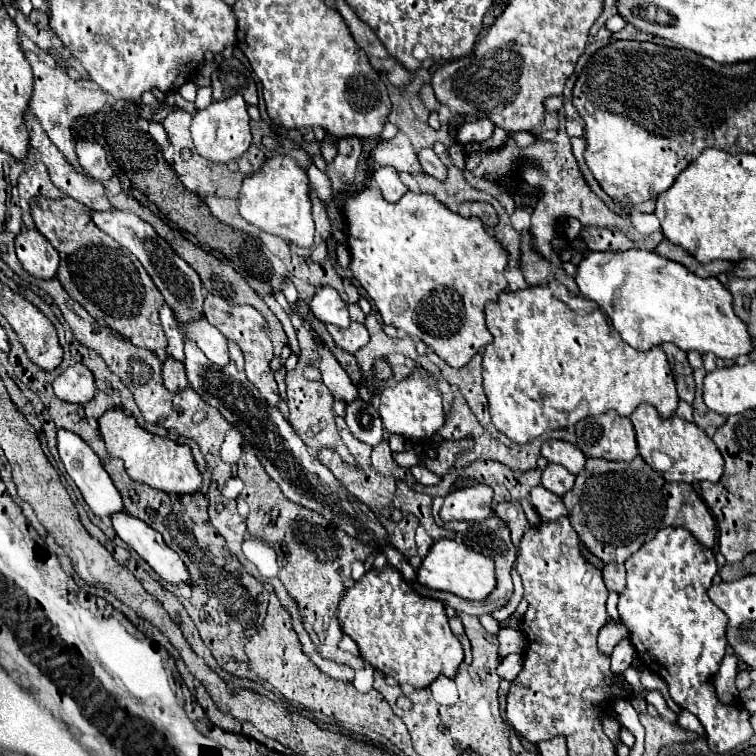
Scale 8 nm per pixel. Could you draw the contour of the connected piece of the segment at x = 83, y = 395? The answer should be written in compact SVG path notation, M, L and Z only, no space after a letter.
M76 362L76 364L68 366L54 380L54 392L64 402L86 404L94 398L94 390L96 390L94 376L82 362Z

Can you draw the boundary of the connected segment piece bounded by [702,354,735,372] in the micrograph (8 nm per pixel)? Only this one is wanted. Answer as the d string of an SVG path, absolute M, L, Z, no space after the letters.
M704 354L702 358L704 358L704 368L706 368L706 372L712 372L712 370L716 370L716 368L726 368L735 364L735 360L722 360L722 358L714 356L714 354Z

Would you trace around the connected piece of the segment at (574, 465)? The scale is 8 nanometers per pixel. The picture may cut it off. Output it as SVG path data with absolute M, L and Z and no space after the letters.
M546 440L542 444L542 456L548 462L556 462L556 464L564 466L572 474L578 474L586 464L586 456L582 454L582 450L564 440Z

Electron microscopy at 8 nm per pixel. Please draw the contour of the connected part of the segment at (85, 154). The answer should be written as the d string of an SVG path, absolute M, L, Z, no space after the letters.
M80 140L76 142L76 154L80 160L80 166L94 178L100 182L106 182L112 178L112 168L106 160L106 152L98 142L90 142L90 140Z

